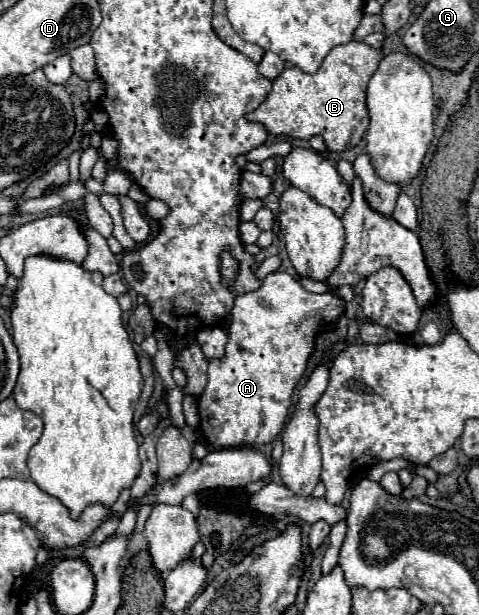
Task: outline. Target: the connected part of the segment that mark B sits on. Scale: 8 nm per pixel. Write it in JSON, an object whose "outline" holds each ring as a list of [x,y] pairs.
{"outline":[[[352,40],[332,48],[314,74],[306,74],[300,68],[286,68],[272,82],[268,98],[246,114],[246,120],[260,122],[272,136],[292,136],[300,140],[322,136],[328,152],[350,150],[362,140],[368,128],[366,84],[376,72],[380,58],[380,50],[374,50],[360,40]]]}

